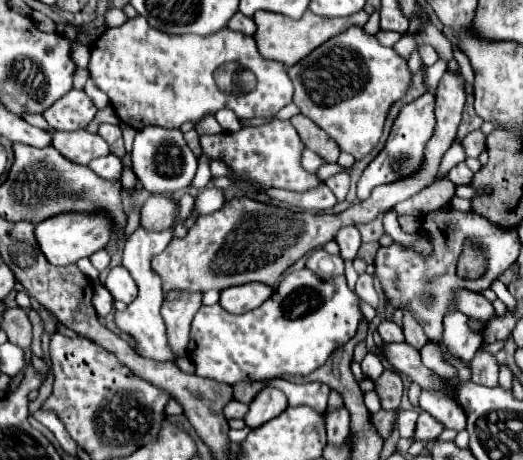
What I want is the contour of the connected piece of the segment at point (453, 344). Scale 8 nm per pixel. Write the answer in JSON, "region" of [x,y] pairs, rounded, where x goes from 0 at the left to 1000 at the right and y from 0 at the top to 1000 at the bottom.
{"region":[[[872,674],[853,678],[849,687],[849,730],[845,743],[853,761],[872,774],[883,791],[899,791],[910,761],[922,748],[922,726],[910,726],[895,709],[895,687]]]}

